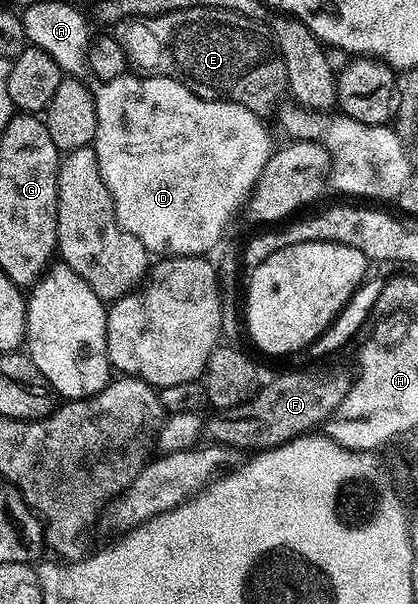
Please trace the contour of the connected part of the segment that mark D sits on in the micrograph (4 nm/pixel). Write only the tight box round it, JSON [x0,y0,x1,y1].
[92,73,271,257]

